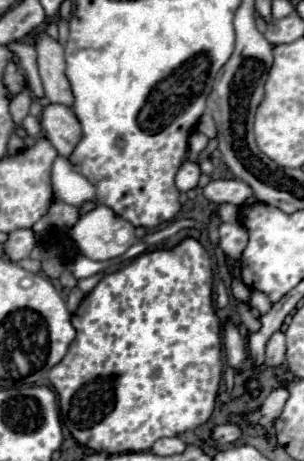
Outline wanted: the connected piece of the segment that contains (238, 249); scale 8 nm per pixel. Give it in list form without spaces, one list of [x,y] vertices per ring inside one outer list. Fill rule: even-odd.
[[[222,223],[220,225],[220,247],[228,257],[236,259],[236,265],[238,265],[240,253],[244,251],[246,243],[248,243],[248,233],[240,223]]]

